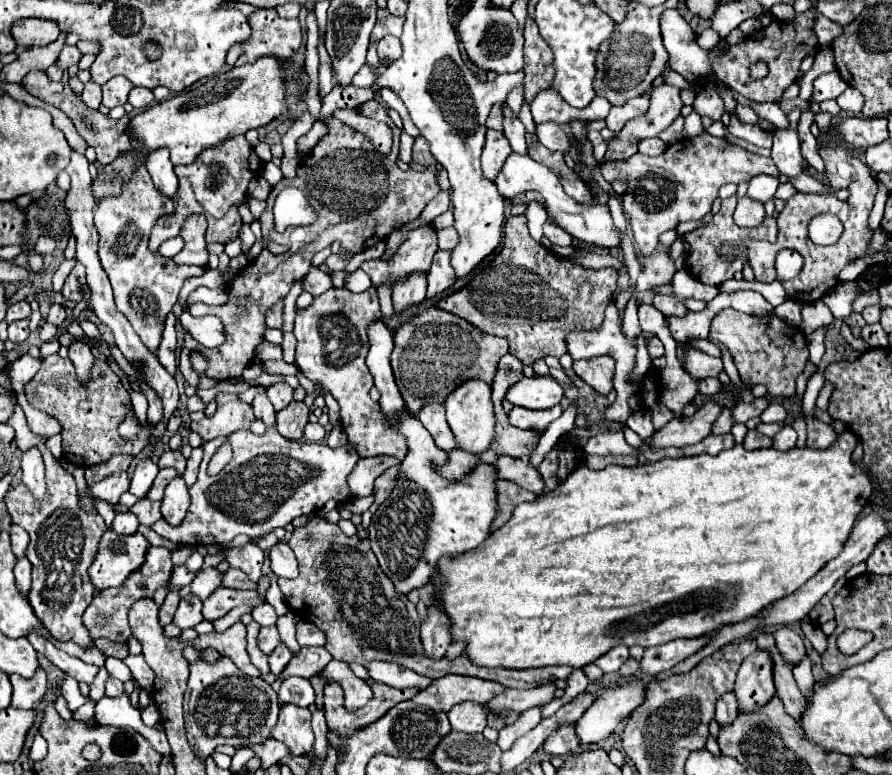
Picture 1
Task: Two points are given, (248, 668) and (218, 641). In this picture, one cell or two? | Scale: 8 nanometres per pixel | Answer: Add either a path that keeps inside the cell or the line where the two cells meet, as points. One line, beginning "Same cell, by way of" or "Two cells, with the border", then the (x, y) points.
Same cell, by way of (237, 647)

